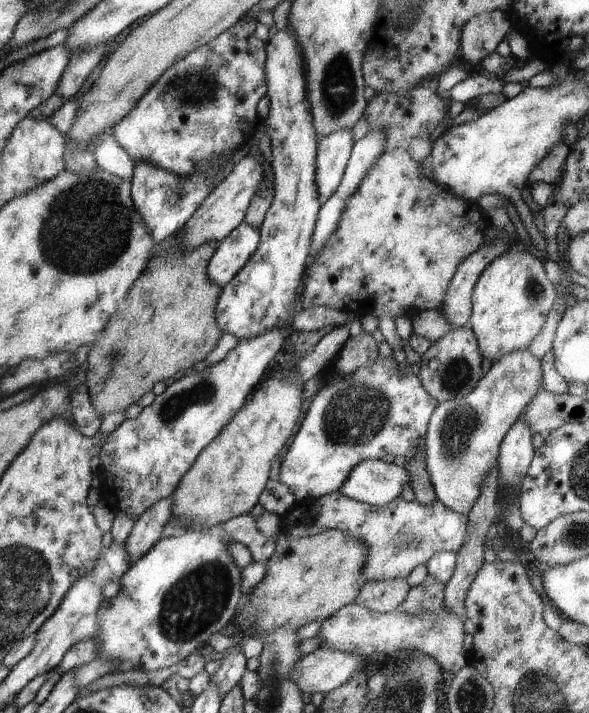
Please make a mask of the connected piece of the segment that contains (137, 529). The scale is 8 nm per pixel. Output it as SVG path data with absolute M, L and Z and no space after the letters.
M164 498L144 511L134 522L134 526L124 542L128 551L128 564L140 560L146 552L163 539L164 524L172 516L172 498Z

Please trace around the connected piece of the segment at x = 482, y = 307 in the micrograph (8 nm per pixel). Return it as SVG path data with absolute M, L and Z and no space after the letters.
M520 245L511 247L488 264L474 285L468 326L478 337L484 358L496 362L510 352L528 349L555 303L556 288L546 278L542 260Z

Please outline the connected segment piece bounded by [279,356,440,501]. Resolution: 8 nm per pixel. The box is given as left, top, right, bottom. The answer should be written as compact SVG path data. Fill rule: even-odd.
M378 356L350 377L325 383L310 399L304 424L284 452L279 481L288 486L296 501L316 499L338 491L362 460L382 460L386 455L414 458L424 449L431 416L439 403L423 387L416 369L402 378L394 357Z

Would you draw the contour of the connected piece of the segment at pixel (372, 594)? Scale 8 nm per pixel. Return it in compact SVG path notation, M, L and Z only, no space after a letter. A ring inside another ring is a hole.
M400 578L364 582L355 603L376 614L388 614L399 608L400 604L406 600L410 589L408 582Z

